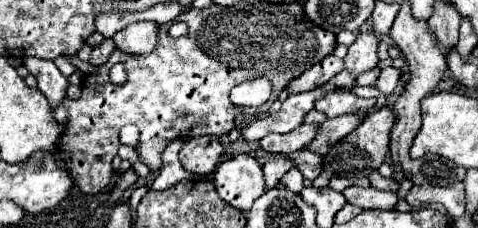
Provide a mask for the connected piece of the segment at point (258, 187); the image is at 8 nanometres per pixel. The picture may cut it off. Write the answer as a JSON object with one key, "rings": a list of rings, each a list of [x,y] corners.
{"rings":[[[239,154],[219,162],[217,170],[213,172],[213,182],[219,196],[227,204],[243,212],[247,212],[255,198],[259,198],[265,192],[261,166],[249,154]]]}

